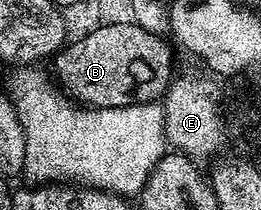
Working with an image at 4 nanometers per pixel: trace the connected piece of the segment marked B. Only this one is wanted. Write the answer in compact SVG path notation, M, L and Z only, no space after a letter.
M112 23L104 25L84 35L78 40L71 40L69 44L53 54L53 80L59 89L71 101L92 109L115 109L129 105L150 105L161 98L170 88L170 82L175 76L174 53L170 50L171 42L165 36L144 31L144 27L133 23Z

